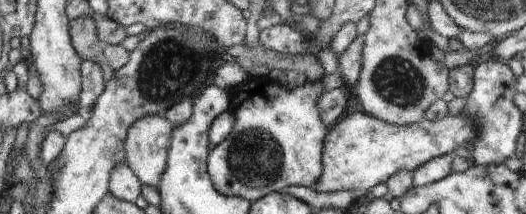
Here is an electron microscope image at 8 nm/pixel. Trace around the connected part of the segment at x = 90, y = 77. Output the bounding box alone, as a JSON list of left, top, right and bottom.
[78,60,104,118]

